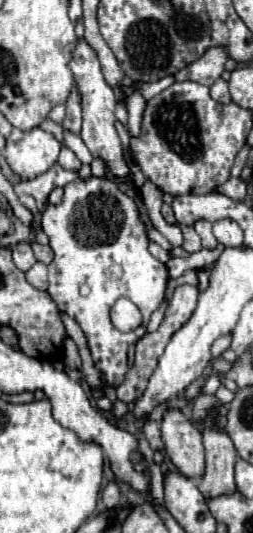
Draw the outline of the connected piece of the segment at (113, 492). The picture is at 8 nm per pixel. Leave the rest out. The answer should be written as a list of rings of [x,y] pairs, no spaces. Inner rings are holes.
[[[109,482],[107,488],[103,490],[103,504],[107,506],[107,510],[115,510],[119,506],[119,486],[117,482]]]

